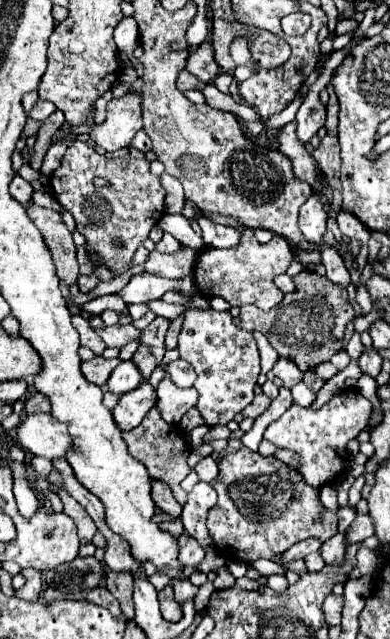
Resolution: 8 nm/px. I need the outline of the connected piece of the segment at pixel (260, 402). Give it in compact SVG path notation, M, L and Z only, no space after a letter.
M258 394L258 396L254 398L254 402L242 410L242 414L244 414L246 418L256 418L256 416L260 416L260 414L266 410L270 403L271 399L269 397L264 394Z

